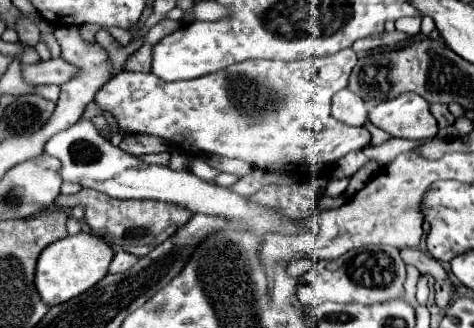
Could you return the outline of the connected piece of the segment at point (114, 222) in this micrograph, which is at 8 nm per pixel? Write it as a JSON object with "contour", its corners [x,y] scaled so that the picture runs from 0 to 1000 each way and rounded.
{"contour":[[[169,576],[160,595],[127,595],[118,607],[118,637],[148,637],[173,625],[177,631],[177,668],[190,686],[190,698],[228,735],[232,747],[245,747],[262,759],[266,771],[278,771],[287,784],[312,777],[329,747],[350,735],[359,716],[371,710],[376,692],[397,680],[405,649],[380,625],[359,625],[342,613],[283,613],[283,607],[236,607],[203,576]]]}

